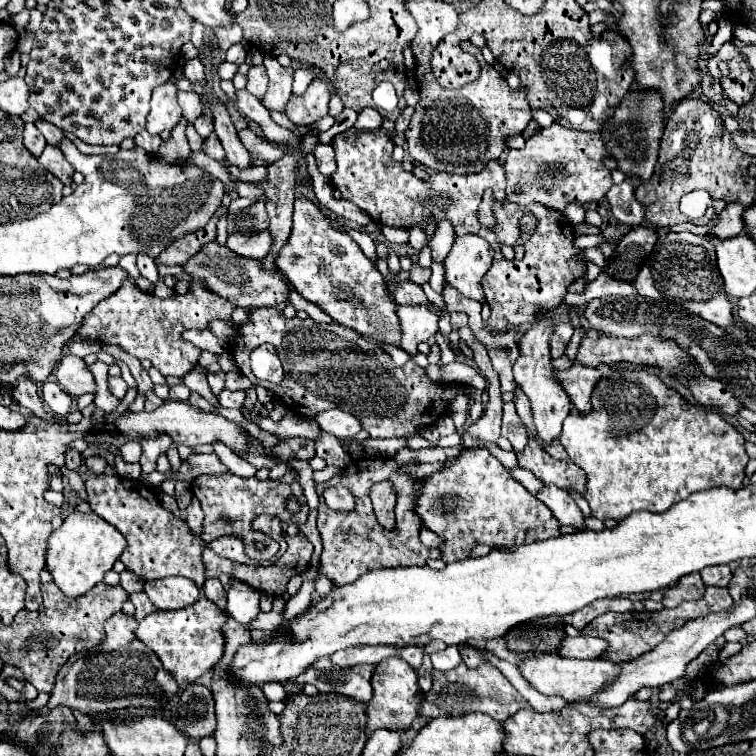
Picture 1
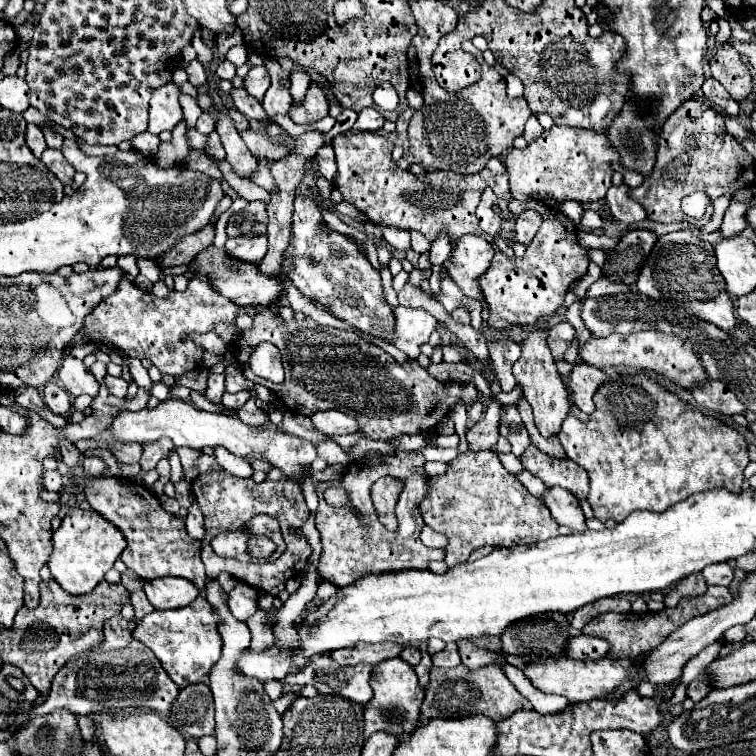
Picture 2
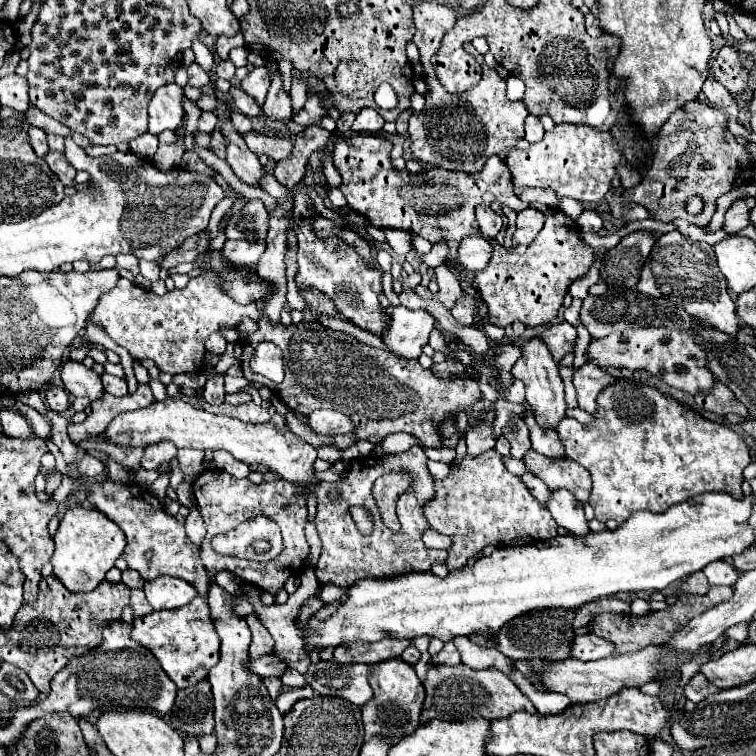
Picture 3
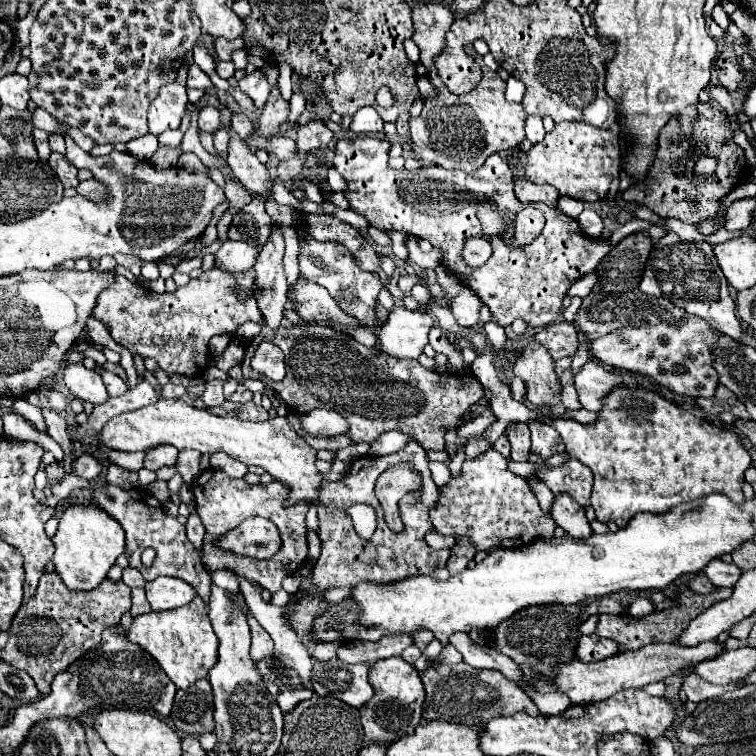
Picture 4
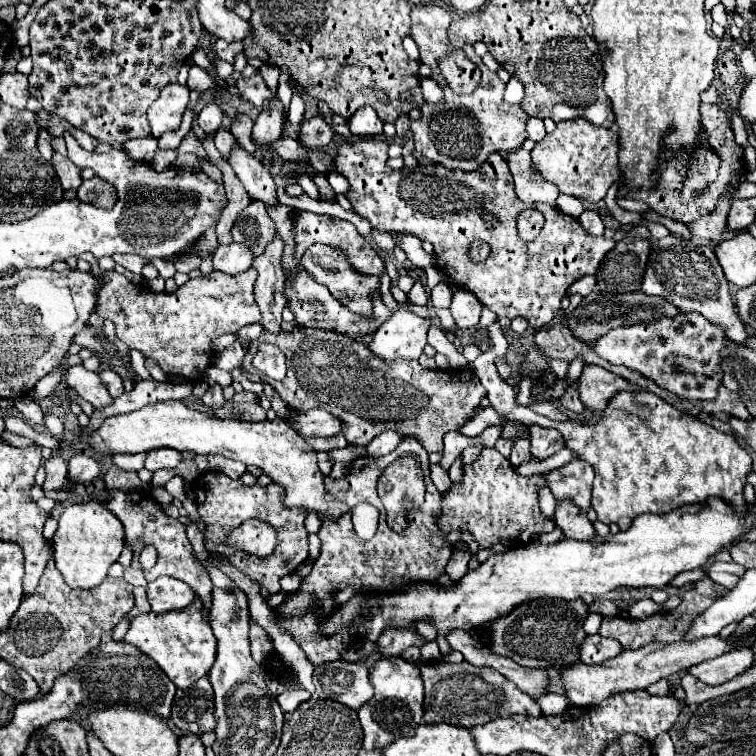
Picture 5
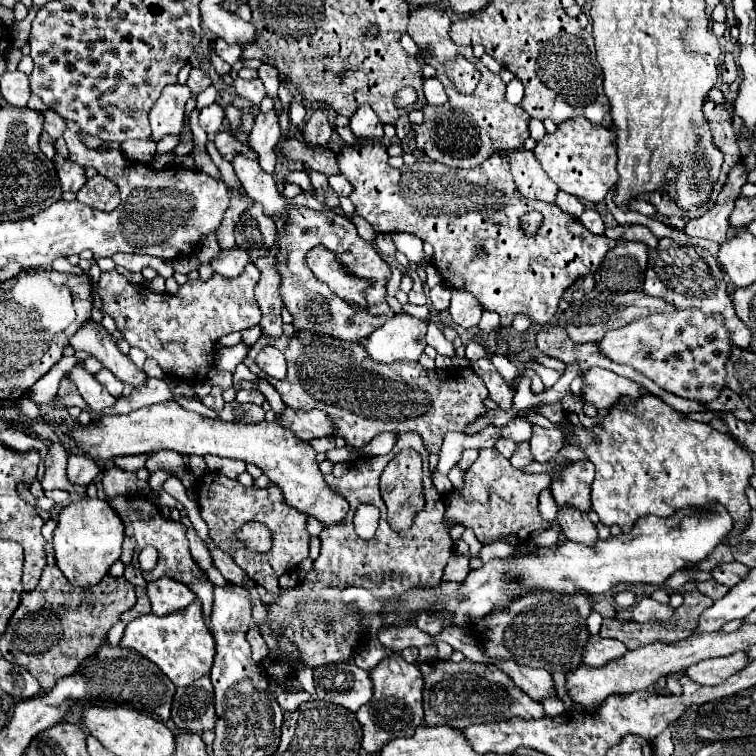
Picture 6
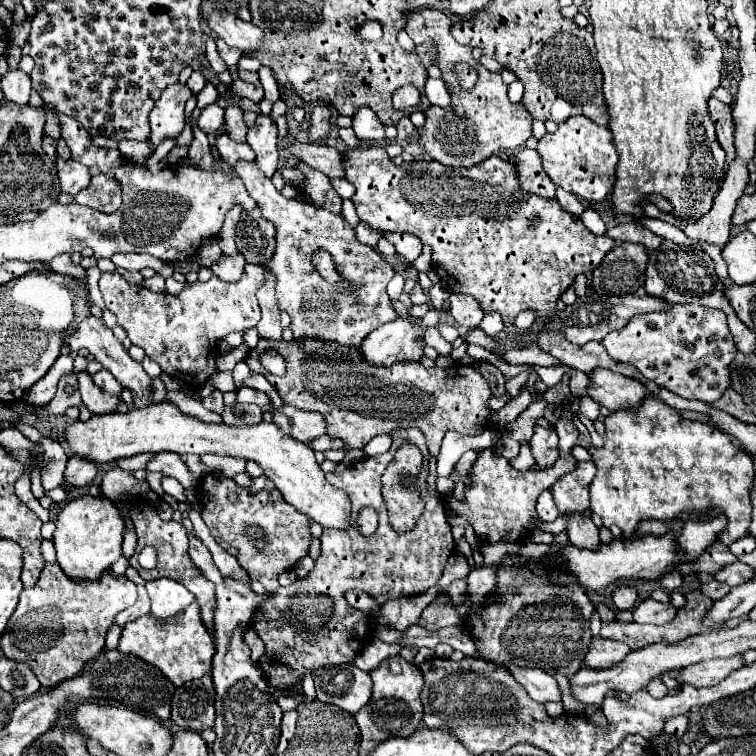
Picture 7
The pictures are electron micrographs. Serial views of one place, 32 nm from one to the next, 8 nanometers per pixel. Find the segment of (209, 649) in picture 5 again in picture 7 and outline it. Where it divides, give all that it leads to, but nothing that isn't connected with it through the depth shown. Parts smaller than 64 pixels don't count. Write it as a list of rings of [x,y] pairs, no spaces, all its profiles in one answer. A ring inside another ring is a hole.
[[[192,602],[184,612],[170,616],[168,620],[156,620],[154,616],[146,614],[138,620],[132,620],[124,626],[118,650],[124,654],[132,654],[154,668],[158,668],[174,686],[180,686],[188,680],[196,680],[210,672],[212,656],[214,656],[214,642],[200,620],[200,606]]]

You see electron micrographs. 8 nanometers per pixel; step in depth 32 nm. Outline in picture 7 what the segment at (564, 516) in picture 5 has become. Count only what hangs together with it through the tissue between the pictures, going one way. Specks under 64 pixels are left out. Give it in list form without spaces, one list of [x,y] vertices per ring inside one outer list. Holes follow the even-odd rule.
[[[570,514],[570,524],[568,524],[568,538],[574,546],[586,548],[586,550],[598,550],[600,548],[600,536],[598,528],[590,518],[584,518],[580,514]]]

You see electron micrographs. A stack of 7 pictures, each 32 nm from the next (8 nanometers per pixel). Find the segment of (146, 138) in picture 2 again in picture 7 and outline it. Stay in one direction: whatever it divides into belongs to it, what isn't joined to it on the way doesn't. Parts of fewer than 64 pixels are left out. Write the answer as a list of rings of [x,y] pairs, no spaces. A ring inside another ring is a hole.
[[[120,140],[118,142],[118,150],[120,150],[120,156],[130,160],[130,162],[136,162],[136,164],[144,164],[150,156],[150,150],[148,150],[148,142],[136,142],[136,140]]]

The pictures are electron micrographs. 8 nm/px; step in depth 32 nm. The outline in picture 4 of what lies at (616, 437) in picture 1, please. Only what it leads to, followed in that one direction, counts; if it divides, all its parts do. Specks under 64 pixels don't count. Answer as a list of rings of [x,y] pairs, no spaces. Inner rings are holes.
[[[492,322],[484,326],[488,340],[492,340],[492,346],[496,346],[492,352],[482,352],[470,366],[474,376],[492,392],[490,396],[490,408],[496,414],[496,421],[490,425],[484,432],[483,436],[492,444],[503,435],[508,422],[524,422],[528,424],[530,420],[551,425],[556,428],[562,436],[562,442],[566,446],[566,452],[588,464],[594,472],[594,488],[592,488],[592,508],[596,510],[596,518],[600,522],[616,522],[620,528],[630,522],[632,516],[638,512],[652,512],[652,514],[664,514],[672,510],[674,506],[682,502],[690,502],[696,498],[704,498],[708,494],[724,494],[732,498],[732,502],[742,504],[742,484],[744,484],[744,472],[750,468],[752,458],[746,452],[746,448],[740,444],[740,438],[732,430],[720,430],[714,424],[708,424],[688,410],[668,402],[656,392],[648,392],[644,388],[616,388],[612,394],[604,398],[604,408],[598,412],[598,420],[592,424],[578,424],[576,420],[549,420],[543,418],[536,412],[530,412],[530,408],[522,402],[516,402],[512,398],[512,390],[508,384],[502,382],[498,376],[498,370],[494,366],[494,360],[501,357],[506,352],[506,335],[505,330],[498,324]]]

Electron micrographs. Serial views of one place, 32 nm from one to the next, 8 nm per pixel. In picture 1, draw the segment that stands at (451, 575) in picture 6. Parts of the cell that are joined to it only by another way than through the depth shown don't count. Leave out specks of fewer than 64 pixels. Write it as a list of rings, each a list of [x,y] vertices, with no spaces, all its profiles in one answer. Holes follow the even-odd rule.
[[[486,448],[464,450],[458,458],[454,458],[452,462],[446,462],[442,472],[432,474],[422,482],[424,482],[424,488],[420,498],[416,500],[416,514],[422,518],[426,528],[444,536],[446,542],[440,546],[440,550],[442,550],[442,560],[446,564],[466,560],[472,548],[478,544],[490,544],[492,548],[494,546],[510,548],[510,546],[532,544],[538,540],[554,538],[560,534],[558,532],[560,524],[556,524],[556,518],[552,516],[552,512],[548,512],[548,508],[536,496],[532,496],[520,482],[516,482],[510,476],[510,472],[500,464],[500,460]]]

